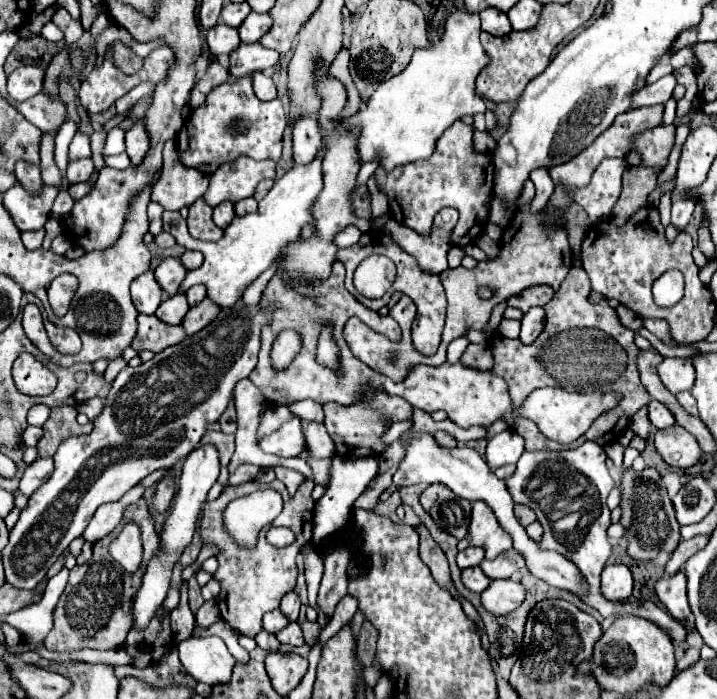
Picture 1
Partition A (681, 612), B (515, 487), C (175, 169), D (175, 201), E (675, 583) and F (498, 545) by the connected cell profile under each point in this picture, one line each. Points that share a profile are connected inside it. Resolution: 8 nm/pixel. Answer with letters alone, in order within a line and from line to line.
A E
B
C D
F

